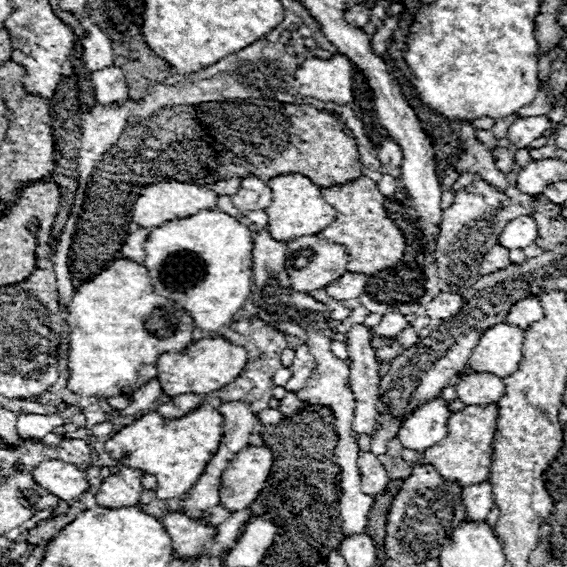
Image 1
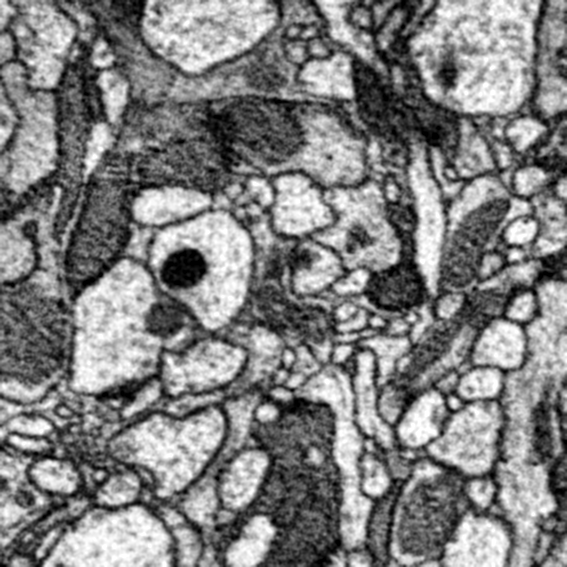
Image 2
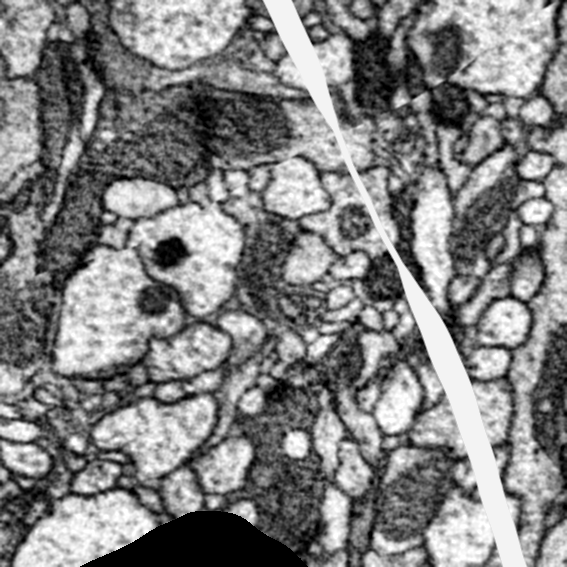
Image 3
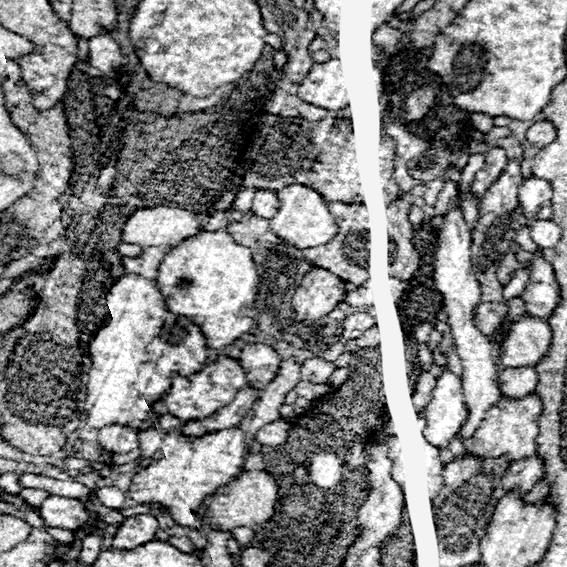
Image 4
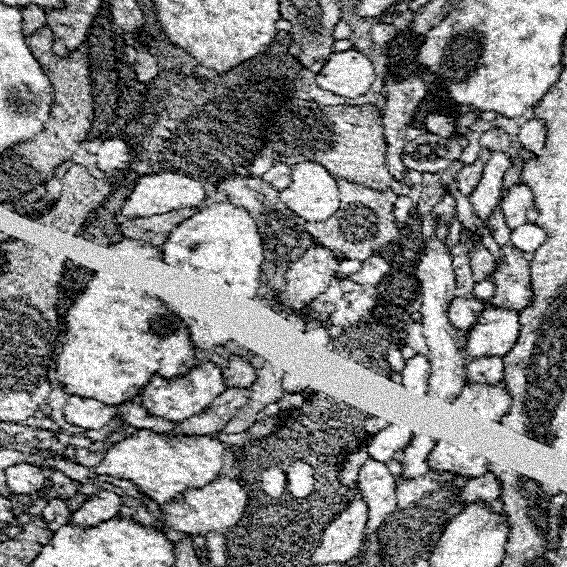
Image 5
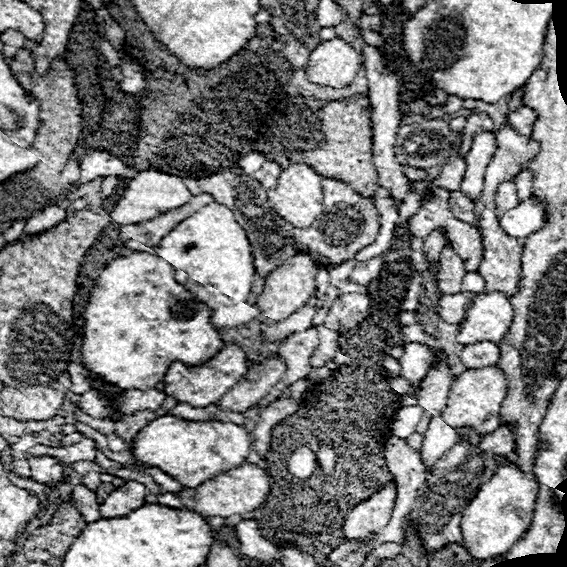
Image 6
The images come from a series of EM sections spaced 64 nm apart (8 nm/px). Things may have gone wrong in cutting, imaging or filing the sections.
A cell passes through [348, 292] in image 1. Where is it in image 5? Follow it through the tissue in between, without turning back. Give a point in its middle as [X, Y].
[374, 271]

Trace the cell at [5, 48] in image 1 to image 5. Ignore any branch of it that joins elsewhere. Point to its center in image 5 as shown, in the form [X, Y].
[34, 17]

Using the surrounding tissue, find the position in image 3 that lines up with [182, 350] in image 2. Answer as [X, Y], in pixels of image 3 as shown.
[168, 335]

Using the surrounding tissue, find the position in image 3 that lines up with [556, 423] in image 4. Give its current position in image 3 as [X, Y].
[529, 402]

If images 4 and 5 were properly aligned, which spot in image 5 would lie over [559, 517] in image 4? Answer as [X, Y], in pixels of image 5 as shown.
[507, 546]

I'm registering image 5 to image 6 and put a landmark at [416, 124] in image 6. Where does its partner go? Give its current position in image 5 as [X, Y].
[432, 131]

